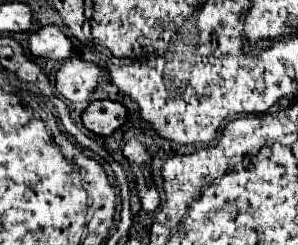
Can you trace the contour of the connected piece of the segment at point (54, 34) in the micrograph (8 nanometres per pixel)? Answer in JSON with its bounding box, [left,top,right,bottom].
[29,26,73,62]

